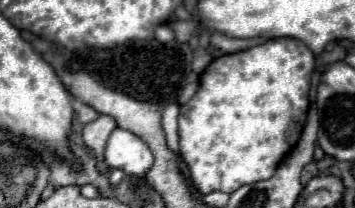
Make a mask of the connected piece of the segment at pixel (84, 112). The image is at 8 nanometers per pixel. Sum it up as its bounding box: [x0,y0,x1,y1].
[76,104,98,124]

